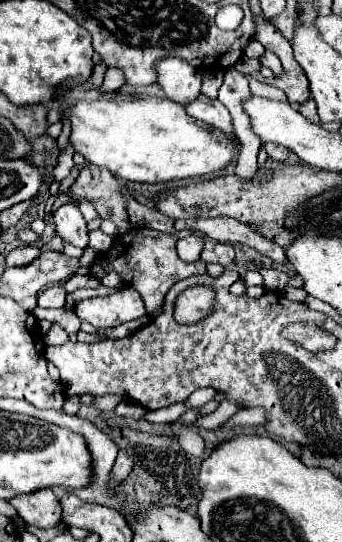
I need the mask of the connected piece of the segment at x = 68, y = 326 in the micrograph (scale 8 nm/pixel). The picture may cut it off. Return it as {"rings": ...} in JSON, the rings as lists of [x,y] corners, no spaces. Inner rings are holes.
{"rings":[[[36,307],[32,311],[38,319],[48,319],[48,321],[56,321],[66,333],[76,333],[80,329],[80,319],[76,319],[76,313],[72,313],[72,309],[42,309]]]}

